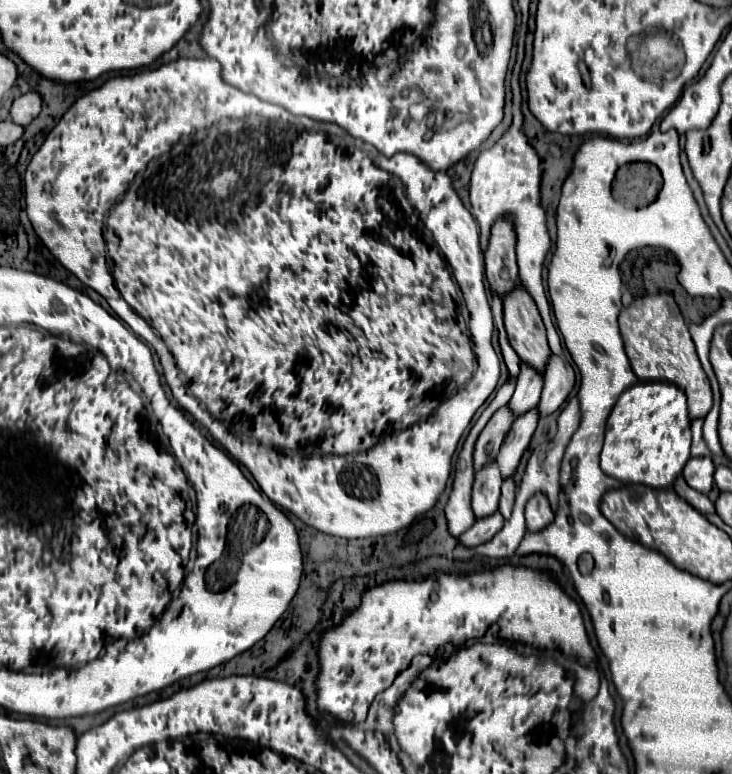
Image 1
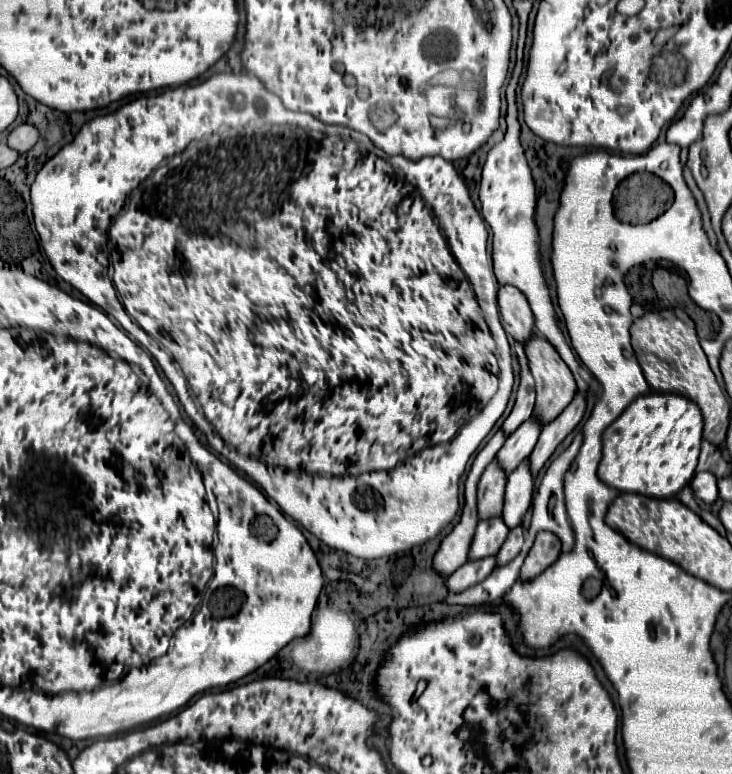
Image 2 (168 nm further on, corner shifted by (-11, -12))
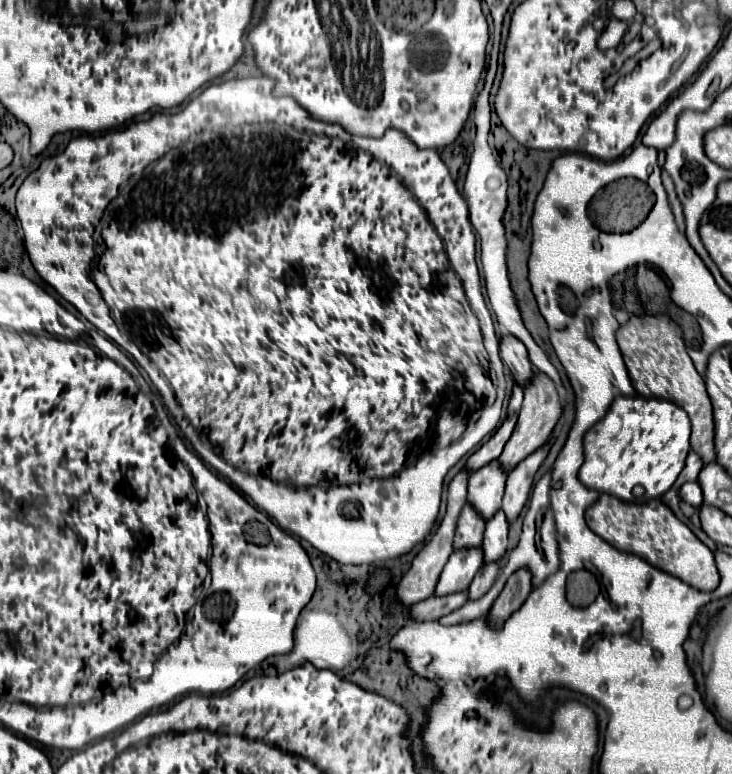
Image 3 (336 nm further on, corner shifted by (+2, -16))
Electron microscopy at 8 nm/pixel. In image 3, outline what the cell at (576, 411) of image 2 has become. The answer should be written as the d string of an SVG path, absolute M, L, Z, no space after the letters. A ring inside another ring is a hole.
M547 442L543 448L539 448L537 452L533 452L531 456L527 456L519 468L515 468L509 476L507 476L507 484L505 484L505 496L503 496L503 512L511 522L517 520L517 516L521 514L527 498L529 498L529 490L533 484L533 476L539 470L541 462L547 456L551 442Z

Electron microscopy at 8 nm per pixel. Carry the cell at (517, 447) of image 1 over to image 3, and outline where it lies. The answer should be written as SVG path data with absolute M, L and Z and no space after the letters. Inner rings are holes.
M499 510L485 528L485 538L483 538L483 556L485 556L485 564L487 562L497 562L505 556L507 552L507 518L505 514Z

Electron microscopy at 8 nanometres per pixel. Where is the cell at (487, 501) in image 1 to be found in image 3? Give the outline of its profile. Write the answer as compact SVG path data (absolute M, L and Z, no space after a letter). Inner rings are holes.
M481 548L471 550L457 550L445 564L439 582L435 586L435 596L447 596L449 592L463 592L469 588L475 572L483 566L483 552Z

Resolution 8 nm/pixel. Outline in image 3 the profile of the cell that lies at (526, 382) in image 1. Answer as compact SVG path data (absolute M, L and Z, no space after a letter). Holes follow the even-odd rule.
M497 460L469 476L467 504L471 504L485 522L489 516L495 516L495 512L501 510L505 478L507 474L499 468Z

